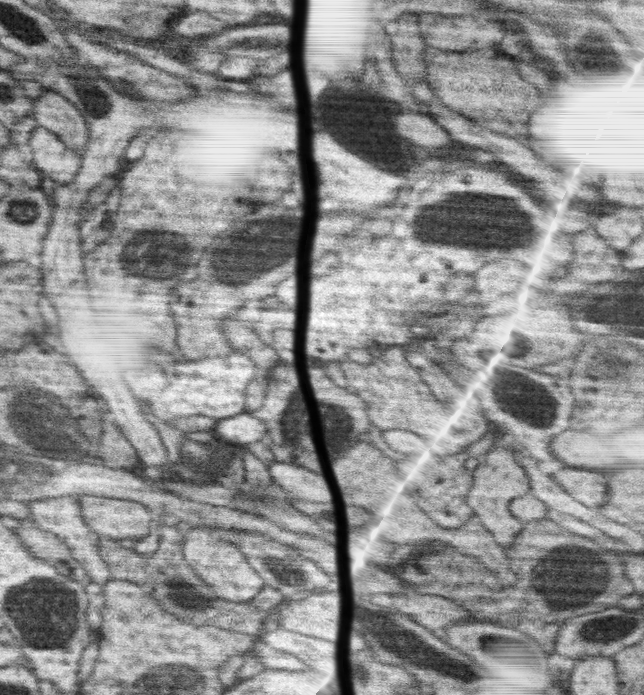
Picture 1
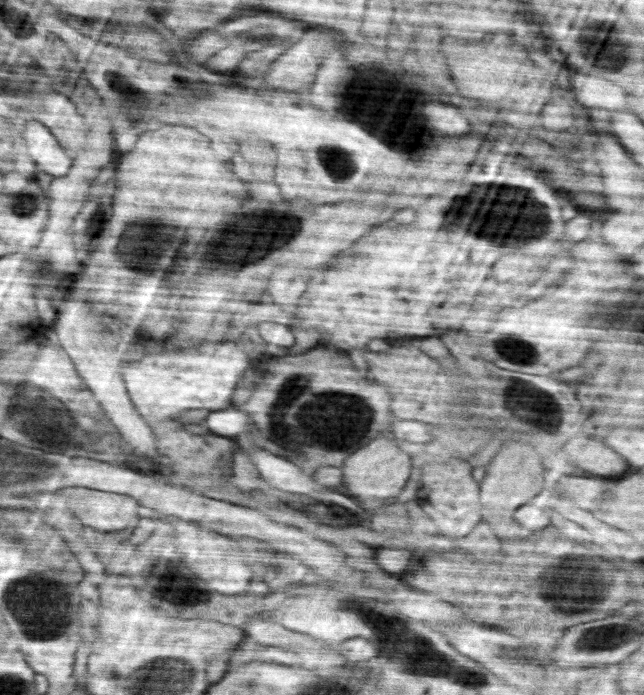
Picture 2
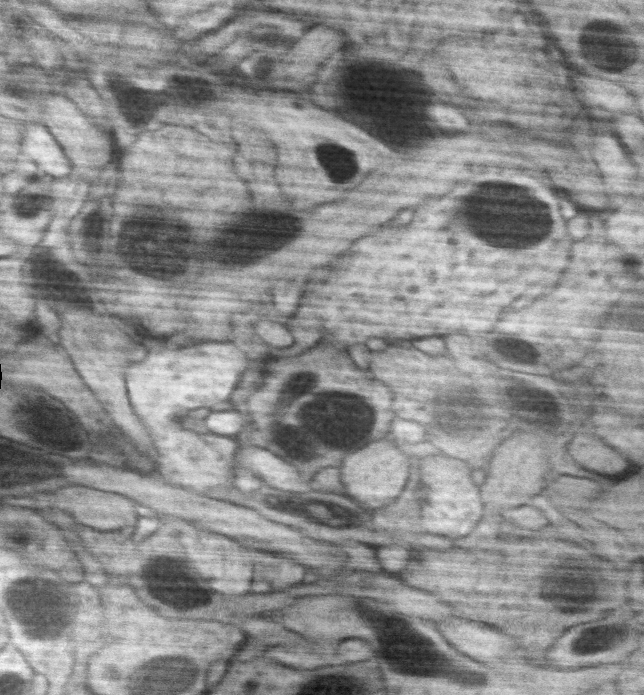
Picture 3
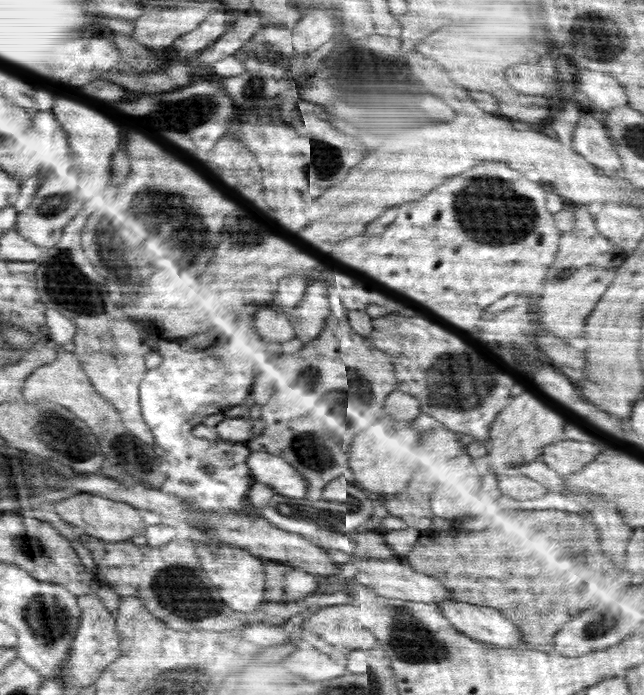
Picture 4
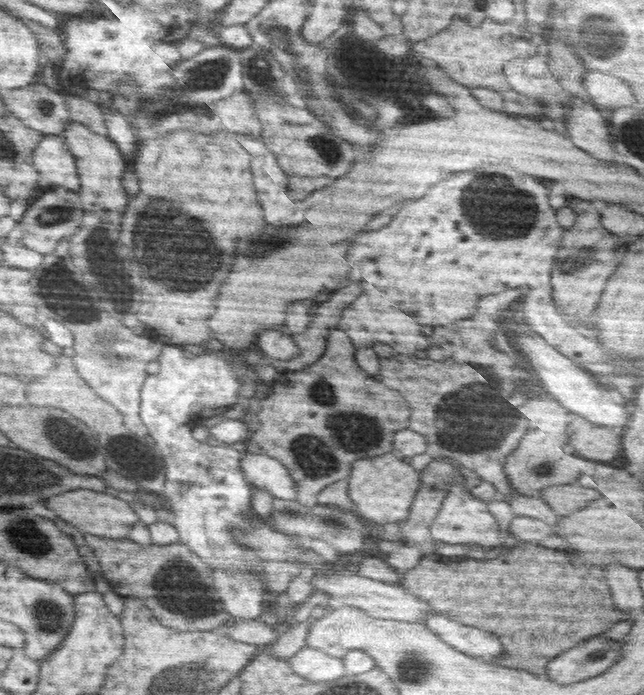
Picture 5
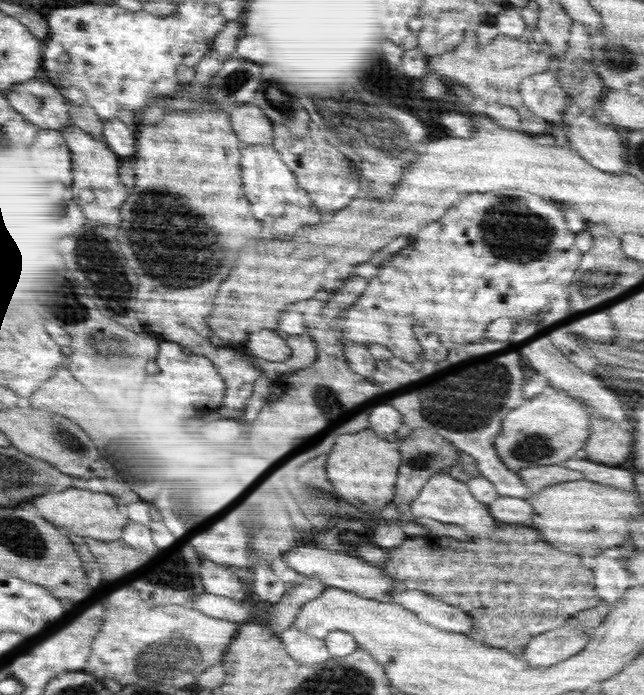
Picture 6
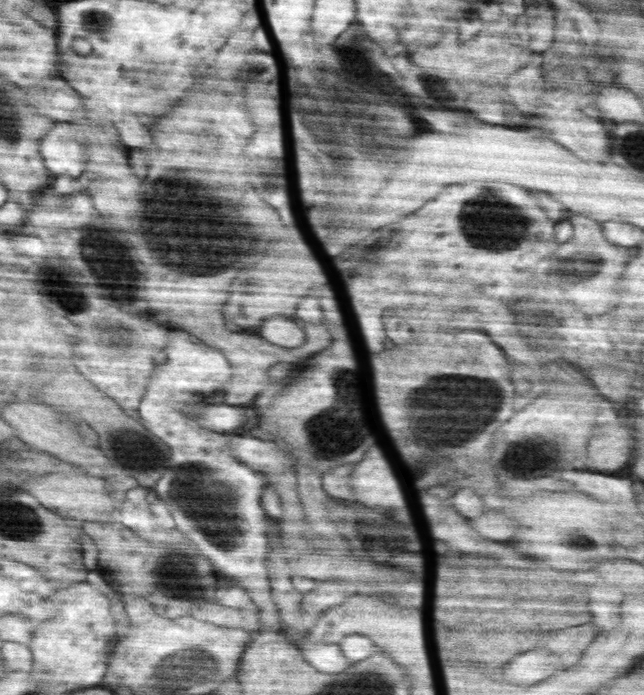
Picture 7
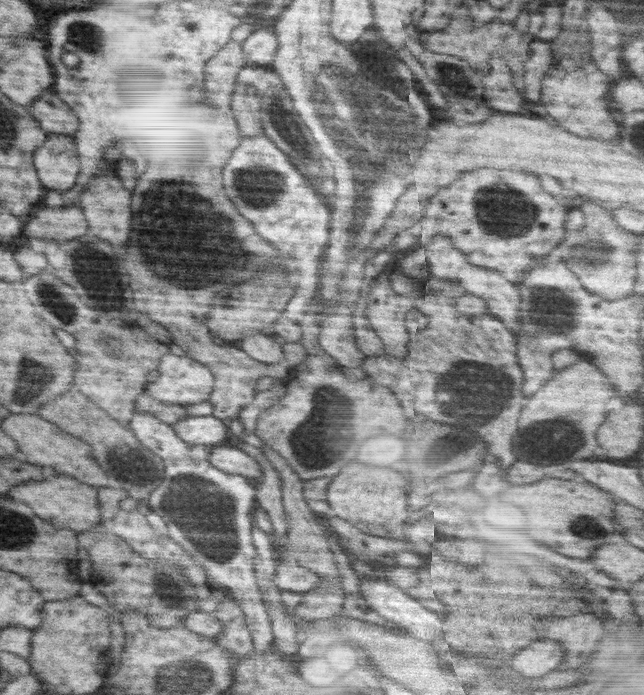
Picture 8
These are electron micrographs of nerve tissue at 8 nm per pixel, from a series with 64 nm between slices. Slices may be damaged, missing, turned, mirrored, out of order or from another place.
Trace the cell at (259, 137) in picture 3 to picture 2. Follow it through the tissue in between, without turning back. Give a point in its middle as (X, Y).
(261, 158)

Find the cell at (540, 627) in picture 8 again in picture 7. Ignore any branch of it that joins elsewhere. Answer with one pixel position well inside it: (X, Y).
(569, 643)

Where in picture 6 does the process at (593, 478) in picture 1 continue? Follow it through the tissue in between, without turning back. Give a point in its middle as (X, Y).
(537, 478)

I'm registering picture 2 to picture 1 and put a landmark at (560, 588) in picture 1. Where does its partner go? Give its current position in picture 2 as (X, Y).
(566, 595)

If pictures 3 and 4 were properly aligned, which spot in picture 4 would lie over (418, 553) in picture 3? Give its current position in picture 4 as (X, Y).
(427, 539)

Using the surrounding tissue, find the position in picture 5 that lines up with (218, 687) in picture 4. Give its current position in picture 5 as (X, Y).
(218, 686)

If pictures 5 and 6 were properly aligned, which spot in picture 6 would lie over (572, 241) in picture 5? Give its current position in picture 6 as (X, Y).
(590, 265)

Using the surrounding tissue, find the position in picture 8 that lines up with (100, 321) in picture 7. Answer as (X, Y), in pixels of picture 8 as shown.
(92, 332)

